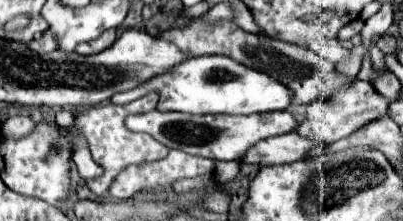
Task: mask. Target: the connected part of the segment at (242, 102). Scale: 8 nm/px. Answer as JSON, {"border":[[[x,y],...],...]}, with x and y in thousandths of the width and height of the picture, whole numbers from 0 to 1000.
{"border":[[[514,249],[514,258],[479,258],[464,285],[449,285],[444,303],[424,303],[414,339],[390,339],[385,357],[370,357],[365,376],[350,376],[345,394],[325,412],[305,412],[295,430],[275,439],[275,466],[310,475],[320,457],[335,457],[370,412],[395,421],[390,502],[454,502],[454,511],[484,511],[484,520],[628,520],[628,511],[663,511],[663,502],[702,502],[722,466],[722,412],[682,367],[677,348],[618,312],[598,285],[583,285],[568,258],[553,249]]]}

